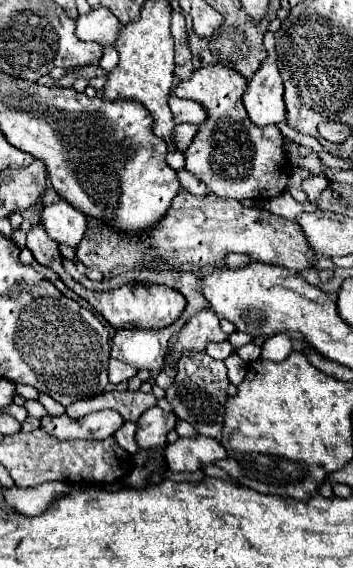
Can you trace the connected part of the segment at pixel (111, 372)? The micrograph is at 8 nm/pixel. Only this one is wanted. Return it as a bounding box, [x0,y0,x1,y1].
[108,360,136,384]

